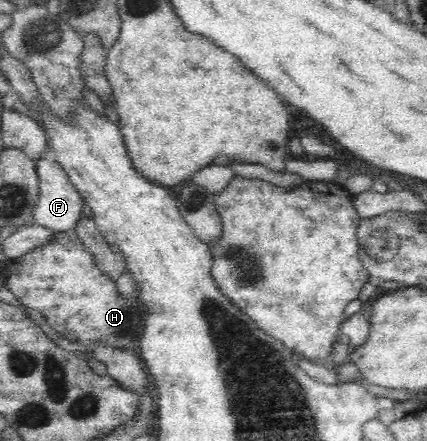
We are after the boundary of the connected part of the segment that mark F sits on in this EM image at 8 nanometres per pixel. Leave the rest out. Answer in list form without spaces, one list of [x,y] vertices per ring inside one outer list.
[[[41,156],[36,160],[39,178],[39,197],[33,208],[33,223],[49,228],[54,232],[64,232],[75,229],[78,219],[83,215],[84,200],[75,186],[69,181],[67,172],[57,161],[49,161]]]

